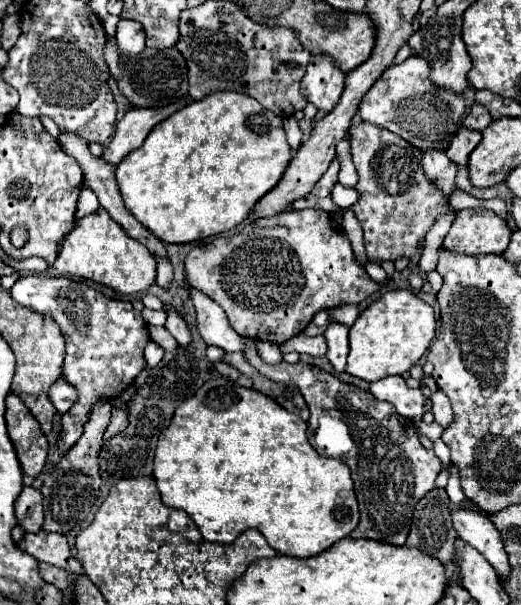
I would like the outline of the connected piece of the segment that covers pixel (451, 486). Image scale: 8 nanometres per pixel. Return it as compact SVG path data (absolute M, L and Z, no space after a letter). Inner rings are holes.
M451 464L450 477L445 487L449 500L453 505L459 505L465 499L465 495L461 489L459 470L454 464Z

